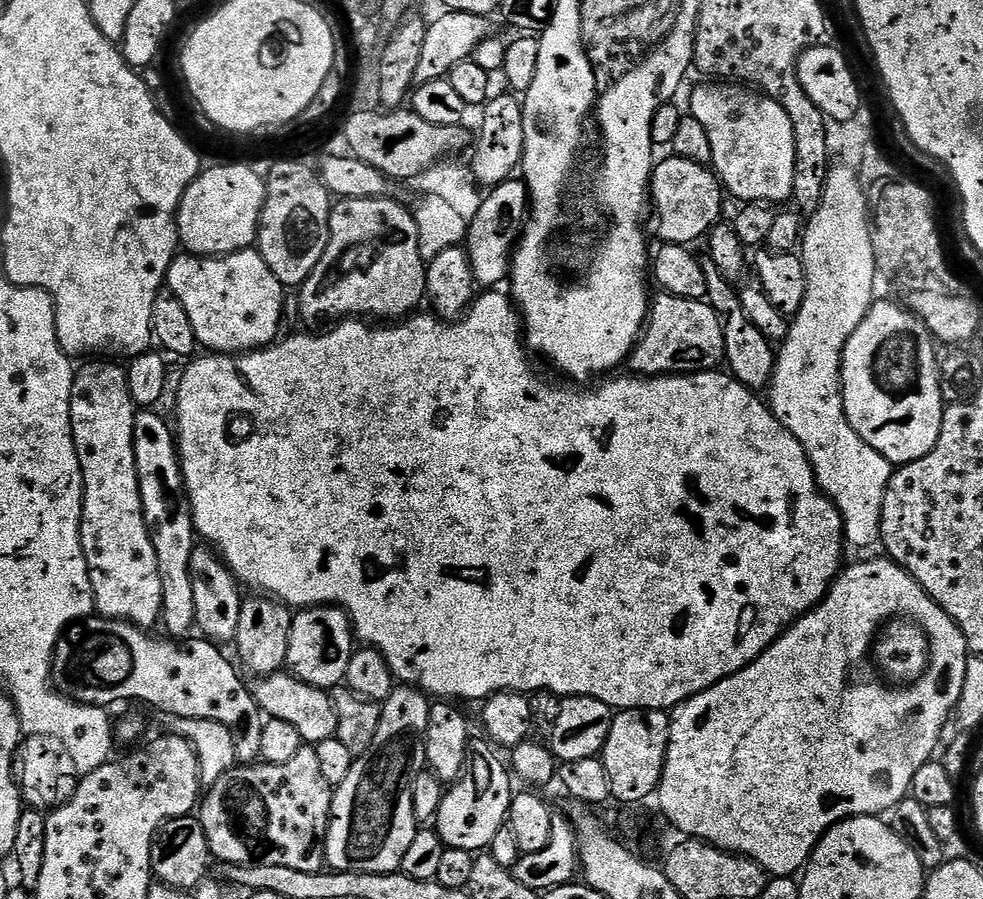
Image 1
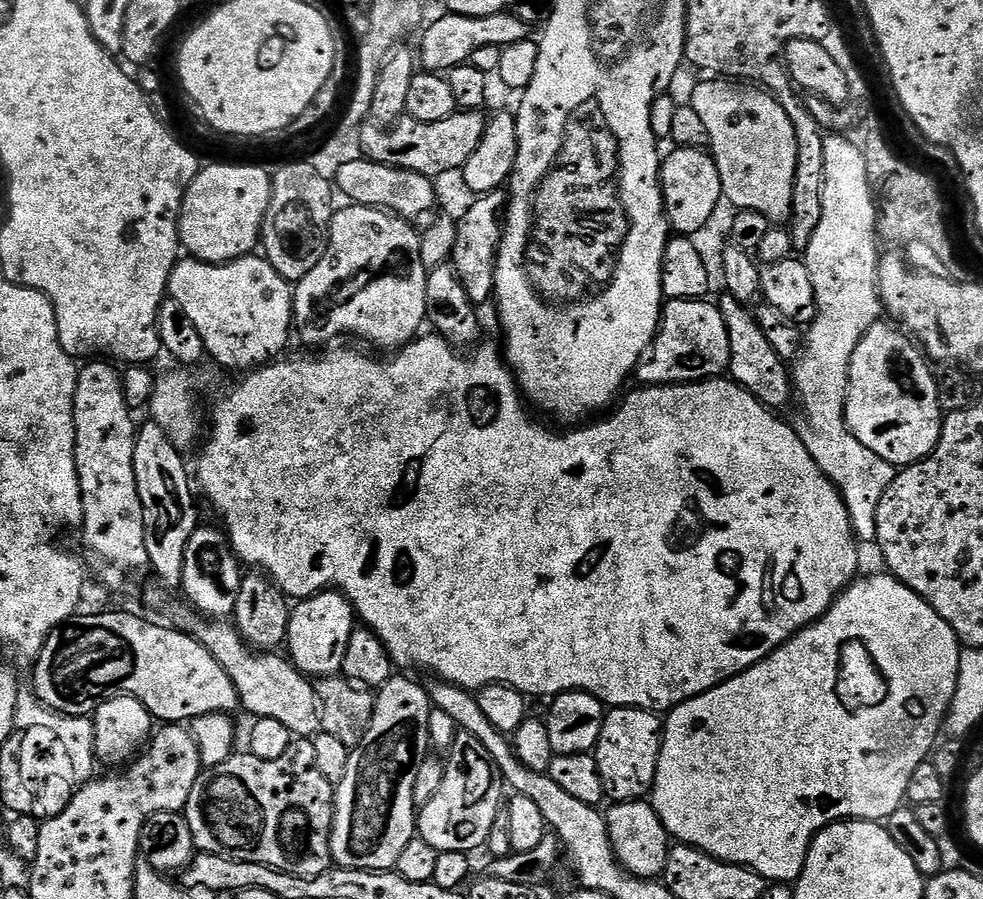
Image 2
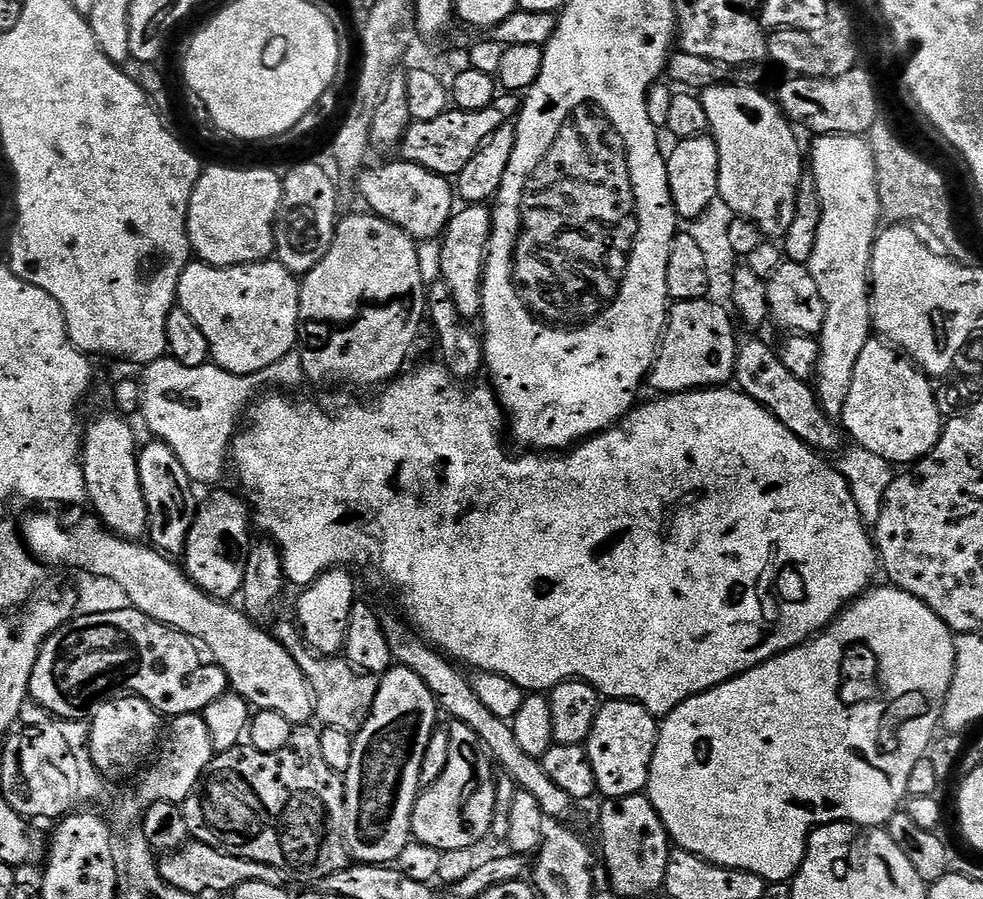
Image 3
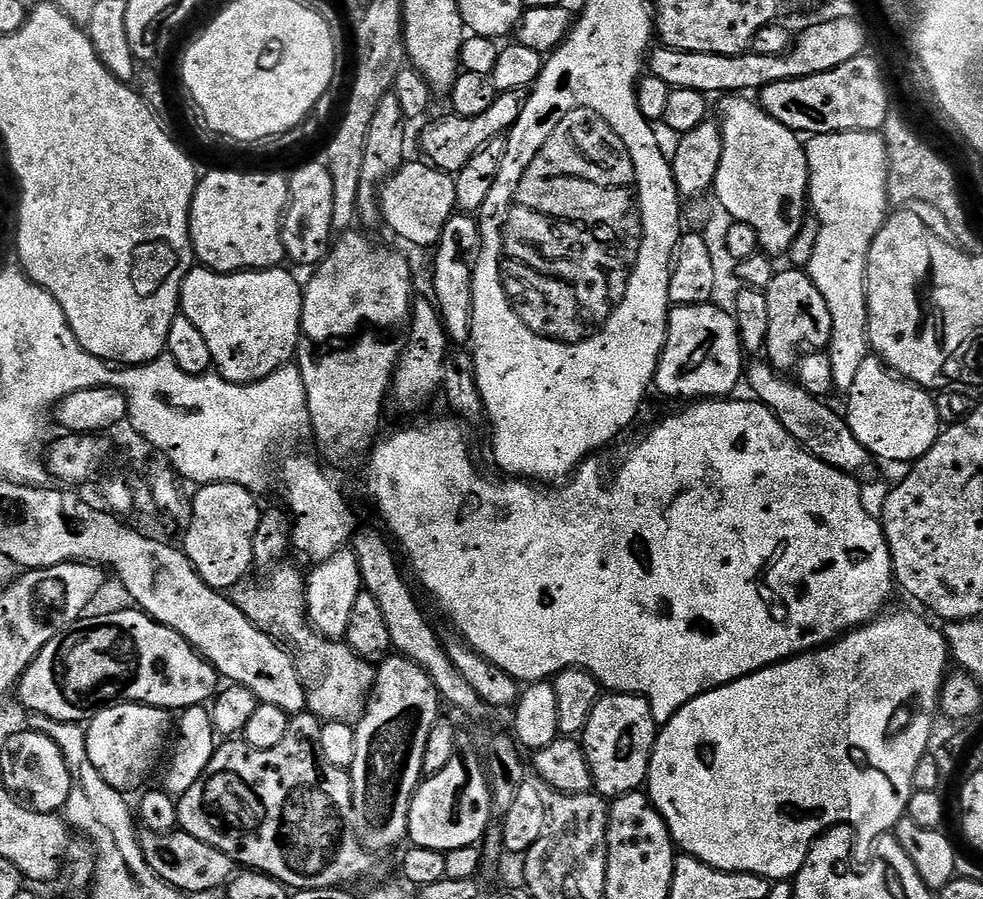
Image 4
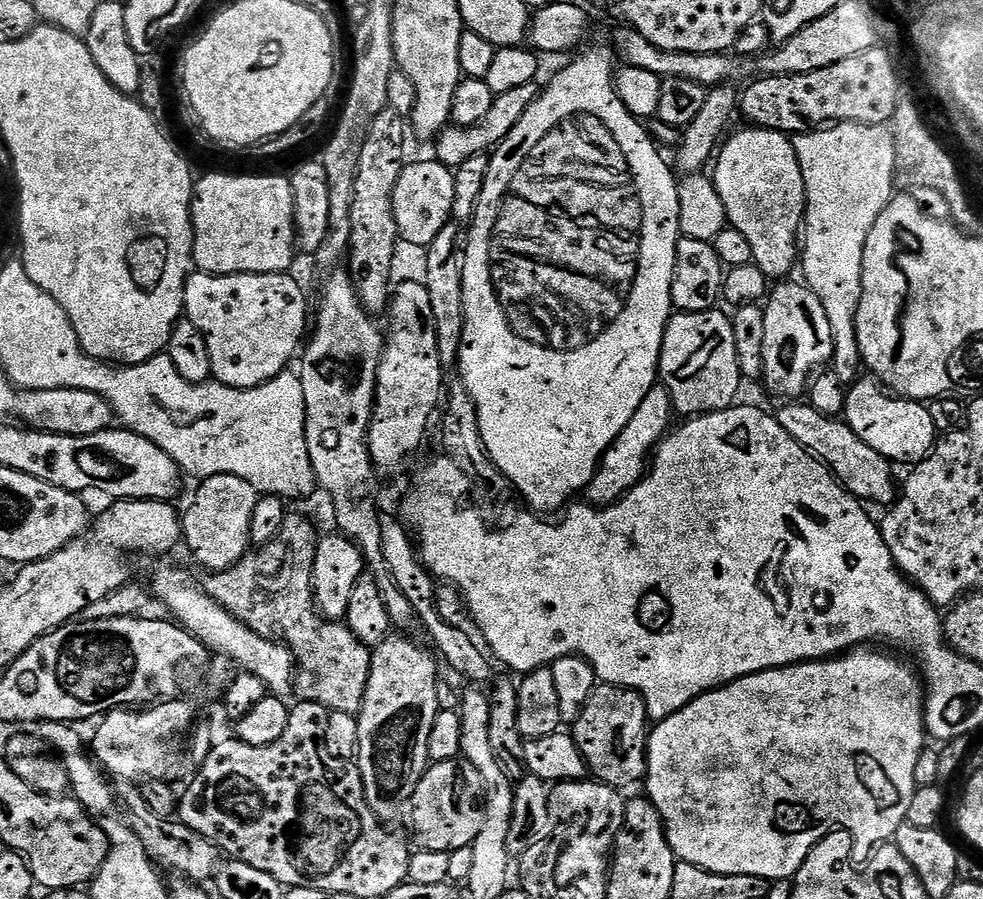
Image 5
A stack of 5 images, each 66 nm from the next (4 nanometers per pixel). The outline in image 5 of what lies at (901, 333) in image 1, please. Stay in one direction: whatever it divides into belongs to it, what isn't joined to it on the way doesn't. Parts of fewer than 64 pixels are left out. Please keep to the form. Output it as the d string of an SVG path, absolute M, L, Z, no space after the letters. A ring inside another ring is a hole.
M857 379L847 389L842 413L844 423L858 434L858 438L862 438L862 442L866 442L866 446L870 446L870 450L878 450L878 454L885 456L889 462L915 466L925 460L938 439L928 404L906 400L885 390L875 379L864 379Z

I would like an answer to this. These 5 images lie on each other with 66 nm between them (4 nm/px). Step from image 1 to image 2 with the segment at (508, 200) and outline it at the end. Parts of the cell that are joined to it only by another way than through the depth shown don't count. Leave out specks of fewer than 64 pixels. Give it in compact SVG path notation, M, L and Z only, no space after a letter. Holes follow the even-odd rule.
M487 192L484 196L477 196L476 201L466 216L457 223L457 240L454 242L450 263L455 268L458 278L462 278L462 286L466 286L466 294L470 294L473 304L483 306L493 299L496 290L496 256L500 253L500 238L502 235L502 221L506 216L509 193Z

